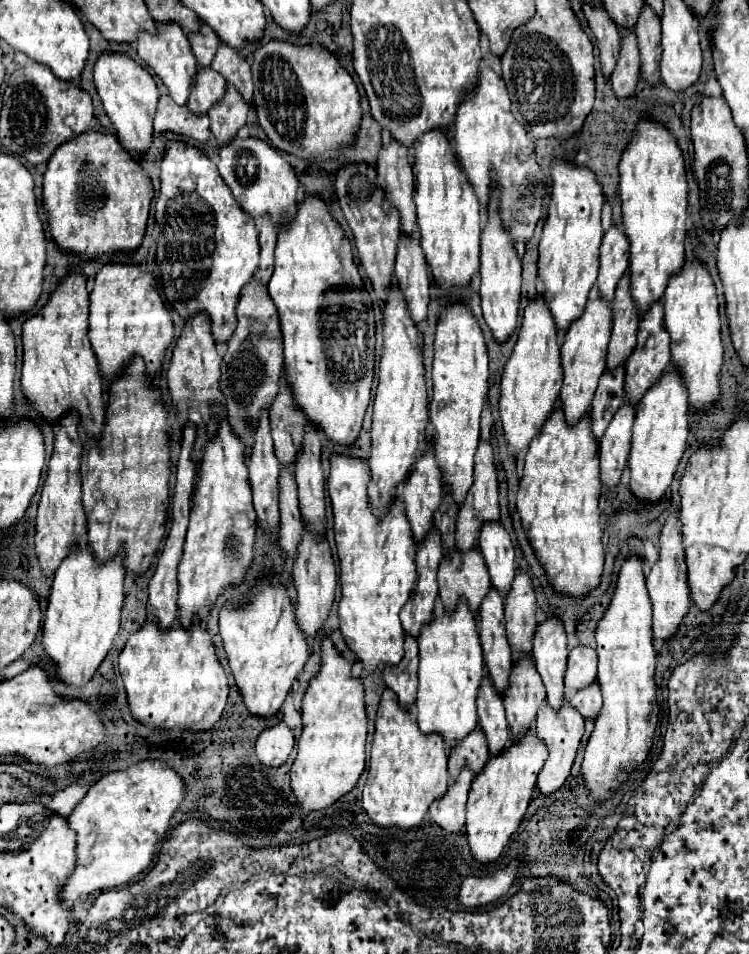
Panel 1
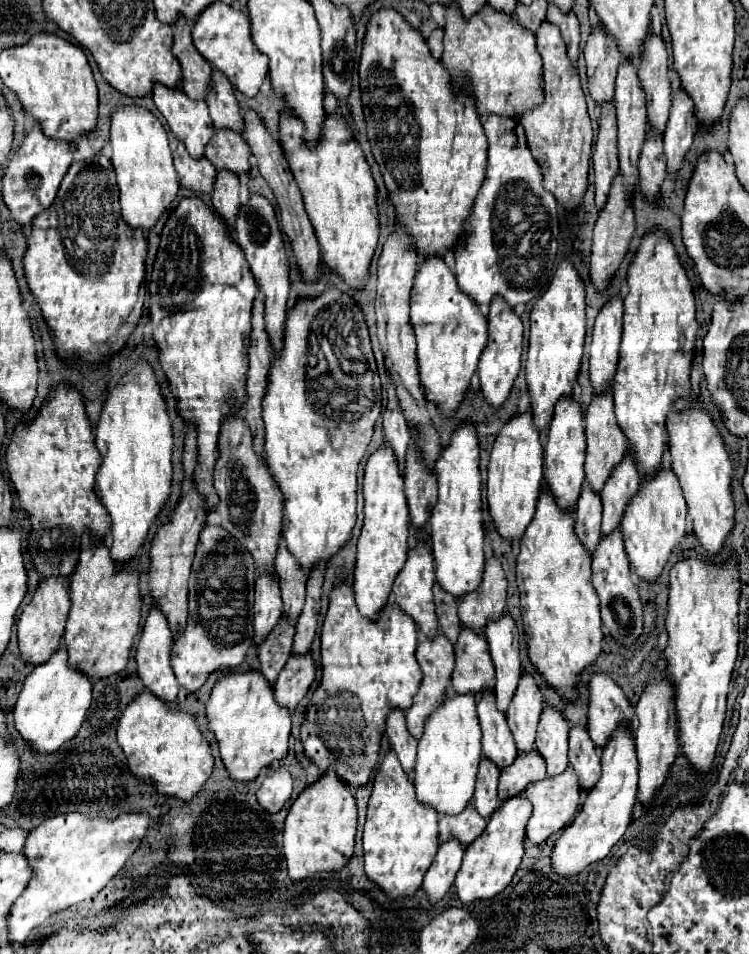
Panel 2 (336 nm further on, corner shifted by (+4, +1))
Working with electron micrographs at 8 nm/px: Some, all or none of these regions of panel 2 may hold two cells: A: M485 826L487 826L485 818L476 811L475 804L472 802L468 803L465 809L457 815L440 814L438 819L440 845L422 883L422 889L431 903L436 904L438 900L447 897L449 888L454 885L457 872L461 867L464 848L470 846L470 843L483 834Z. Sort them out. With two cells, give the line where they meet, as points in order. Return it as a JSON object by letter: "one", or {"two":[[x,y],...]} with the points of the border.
{"A":{"two":[[440,842],[453,837],[463,848]]}}

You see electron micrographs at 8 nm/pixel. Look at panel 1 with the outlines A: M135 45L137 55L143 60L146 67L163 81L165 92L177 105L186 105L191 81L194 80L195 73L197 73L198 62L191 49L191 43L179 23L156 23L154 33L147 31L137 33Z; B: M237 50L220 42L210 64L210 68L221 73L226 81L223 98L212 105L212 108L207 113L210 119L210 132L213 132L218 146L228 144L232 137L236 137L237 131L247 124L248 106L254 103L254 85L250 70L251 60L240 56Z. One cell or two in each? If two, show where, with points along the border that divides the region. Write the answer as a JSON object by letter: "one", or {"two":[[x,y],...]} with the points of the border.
{"A":"one","B":{"two":[[226,83],[232,83],[249,105]]}}

